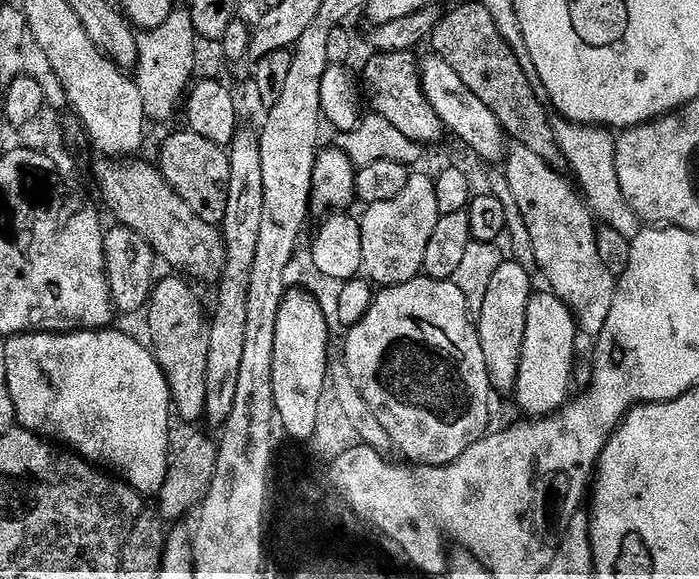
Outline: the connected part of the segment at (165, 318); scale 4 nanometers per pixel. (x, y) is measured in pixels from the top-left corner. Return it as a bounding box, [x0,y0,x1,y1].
[151,276,212,420]

